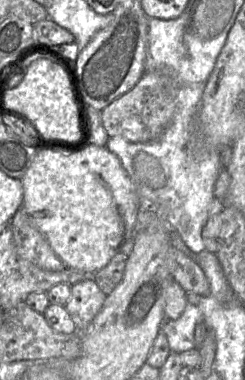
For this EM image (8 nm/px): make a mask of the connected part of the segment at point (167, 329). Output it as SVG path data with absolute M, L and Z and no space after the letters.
M187 302L176 320L165 320L161 326L168 339L171 352L182 353L195 347L195 327L203 323L197 306Z

